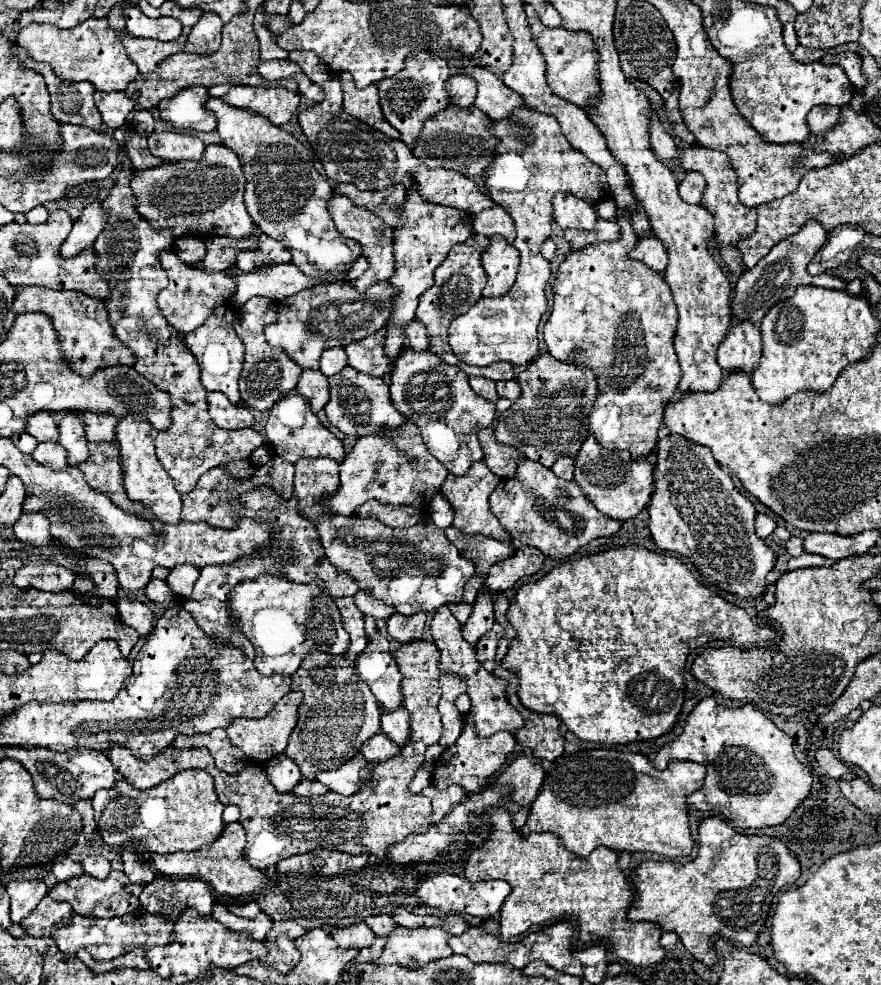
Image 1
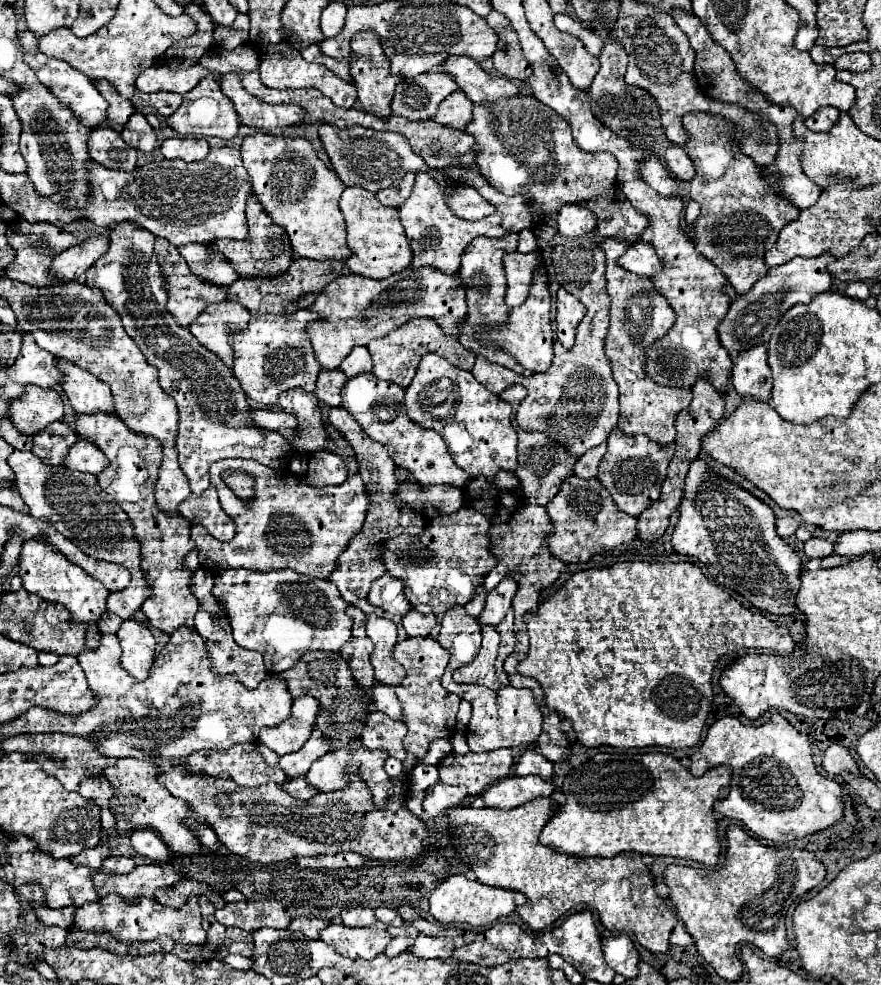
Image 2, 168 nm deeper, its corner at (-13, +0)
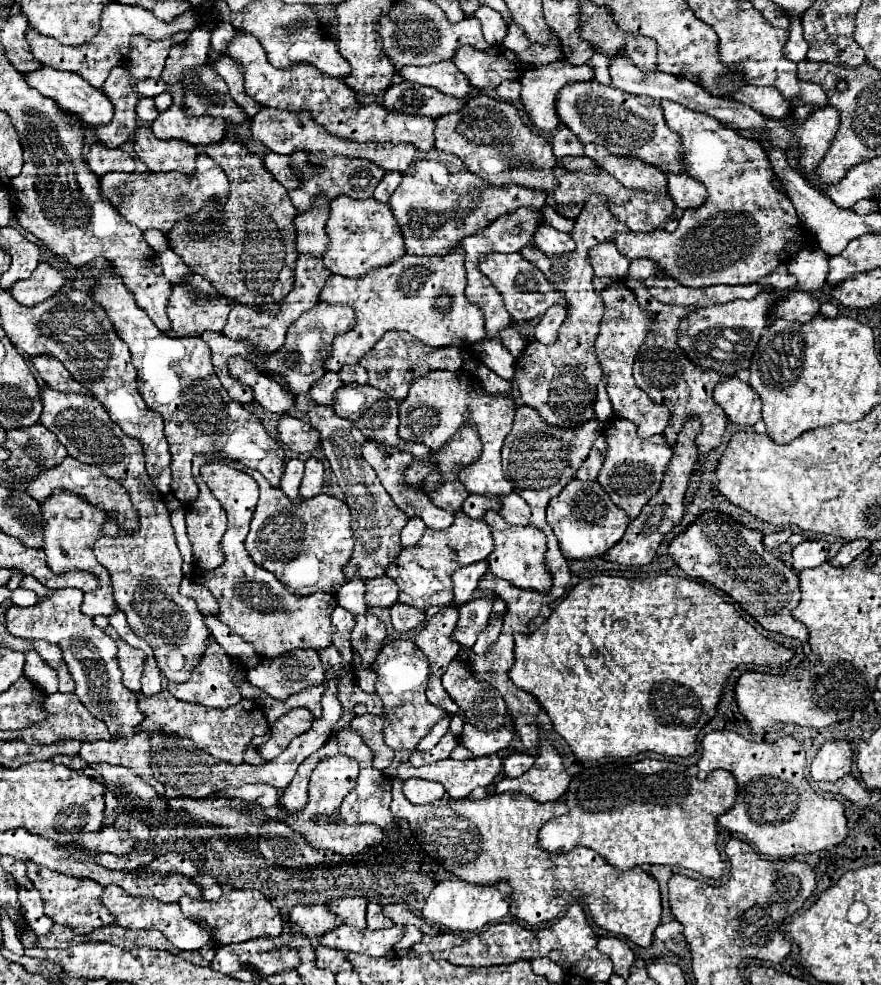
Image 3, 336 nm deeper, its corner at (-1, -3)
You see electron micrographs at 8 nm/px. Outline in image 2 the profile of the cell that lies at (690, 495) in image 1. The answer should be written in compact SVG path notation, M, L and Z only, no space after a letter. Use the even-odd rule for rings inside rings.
M695 459L687 473L679 523L673 531L673 549L695 557L707 567L719 567L715 583L743 595L753 607L793 617L795 597L801 585L801 557L775 533L775 513L755 499L709 471L707 463Z

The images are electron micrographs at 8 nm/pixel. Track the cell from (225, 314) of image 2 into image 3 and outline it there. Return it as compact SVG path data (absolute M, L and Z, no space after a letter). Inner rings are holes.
M173 286L169 298L169 320L177 336L197 336L205 330L221 330L221 322L227 322L229 310L231 306L225 298L199 302L199 298L185 294L181 286Z

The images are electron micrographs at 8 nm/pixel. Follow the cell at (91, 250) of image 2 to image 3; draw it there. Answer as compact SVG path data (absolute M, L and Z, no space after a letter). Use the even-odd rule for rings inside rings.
M41 262L33 270L31 278L15 282L9 288L9 292L23 306L33 306L33 304L39 304L45 298L53 296L55 292L59 292L65 284L71 284L71 280L65 278L65 270L63 268L59 268L55 264L49 264L49 262Z

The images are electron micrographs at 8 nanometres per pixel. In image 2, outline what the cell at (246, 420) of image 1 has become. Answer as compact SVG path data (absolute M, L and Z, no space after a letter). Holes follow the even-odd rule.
M253 409L253 419L257 427L265 427L269 431L279 431L279 429L297 429L297 417L289 415L285 411L259 411Z

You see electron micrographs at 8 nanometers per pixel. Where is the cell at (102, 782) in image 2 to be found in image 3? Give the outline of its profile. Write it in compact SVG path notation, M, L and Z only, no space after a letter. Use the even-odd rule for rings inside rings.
M63 754L63 756L55 756L55 758L53 758L53 762L67 764L67 766L69 766L69 768L73 768L73 770L83 770L83 768L87 766L87 762L85 762L81 756L67 756L67 754Z

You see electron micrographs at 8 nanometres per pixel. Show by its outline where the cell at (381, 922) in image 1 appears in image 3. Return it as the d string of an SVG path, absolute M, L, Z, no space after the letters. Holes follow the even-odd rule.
M369 902L367 904L367 926L371 930L383 930L383 928L391 928L393 922L387 916L383 916L383 910L377 902Z

